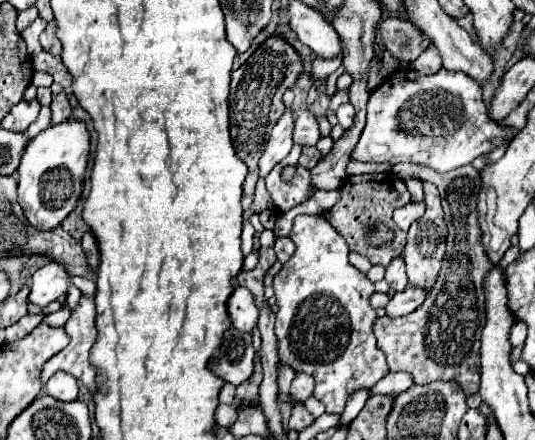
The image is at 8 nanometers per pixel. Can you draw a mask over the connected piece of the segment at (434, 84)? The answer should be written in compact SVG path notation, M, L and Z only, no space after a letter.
M398 69L378 85L366 105L366 127L352 151L354 161L372 161L372 163L418 163L432 167L440 173L458 169L472 163L476 157L492 151L512 137L512 129L498 127L486 111L482 111L482 89L466 73L454 73L440 69L434 75L418 75L414 69Z

